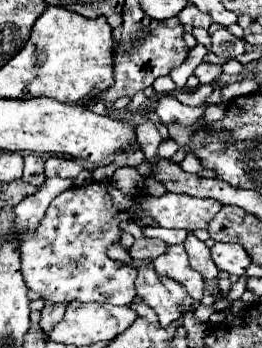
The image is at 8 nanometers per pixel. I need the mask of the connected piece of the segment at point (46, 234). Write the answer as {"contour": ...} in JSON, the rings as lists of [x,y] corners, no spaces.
{"contour":[[[93,180],[91,184],[65,190],[49,204],[47,214],[43,216],[41,224],[35,230],[27,230],[21,236],[19,254],[21,254],[21,272],[25,278],[25,284],[33,292],[41,294],[43,300],[49,300],[53,304],[59,304],[59,302],[69,304],[73,300],[77,300],[77,302],[109,302],[109,304],[117,304],[117,306],[131,304],[131,300],[135,296],[133,282],[137,276],[137,268],[121,264],[107,256],[107,248],[121,240],[123,230],[119,224],[127,222],[127,220],[135,220],[135,216],[139,216],[143,212],[143,214],[149,214],[153,220],[157,220],[157,224],[163,228],[185,228],[185,230],[193,232],[197,228],[207,228],[211,218],[223,206],[212,198],[196,198],[173,192],[165,192],[163,196],[151,196],[151,194],[129,196],[129,194],[123,194],[117,186],[113,188],[111,184],[113,184],[111,180],[103,180],[103,182]]]}

